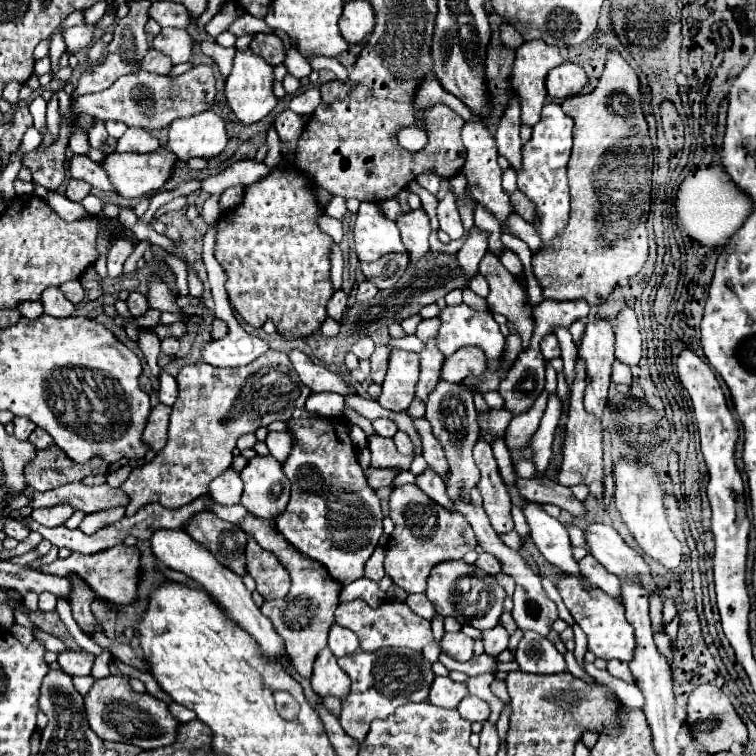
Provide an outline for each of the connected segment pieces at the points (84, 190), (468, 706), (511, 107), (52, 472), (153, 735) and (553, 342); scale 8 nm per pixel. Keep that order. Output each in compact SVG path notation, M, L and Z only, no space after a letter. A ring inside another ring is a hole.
M70 181L68 183L68 187L66 187L66 197L70 199L70 201L82 201L88 193L90 193L90 189L92 189L92 185L86 185L86 183L82 183L82 181Z
M474 695L464 697L464 699L458 703L456 709L458 709L458 713L460 713L464 719L468 719L468 721L482 721L482 719L488 719L488 715L490 715L488 705L486 705L482 699L474 697Z
M512 97L494 133L498 153L504 155L512 167L518 167L518 151L522 149L518 131L520 131L520 107L518 107L518 101Z
M52 445L48 449L36 451L36 457L24 467L26 483L38 491L50 491L74 481L90 473L106 473L108 467L100 457L92 457L88 463L74 463L60 447Z
M108 675L98 679L84 697L86 715L92 731L104 741L130 743L140 749L158 749L174 743L178 721L168 713L166 703L148 693L136 693L130 689L124 675Z
M554 333L546 335L546 339L542 339L540 343L540 351L544 355L544 359L554 359L554 357L560 357L560 347L558 347L558 339Z

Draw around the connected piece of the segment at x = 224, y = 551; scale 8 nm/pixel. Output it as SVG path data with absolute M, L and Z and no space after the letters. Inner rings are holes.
M214 513L196 515L186 527L186 533L198 543L208 547L208 551L230 571L246 575L246 533L228 521L218 519ZM234 529L234 531L230 531Z

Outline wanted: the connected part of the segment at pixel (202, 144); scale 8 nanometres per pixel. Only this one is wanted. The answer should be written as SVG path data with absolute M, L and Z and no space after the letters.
M212 111L174 119L170 123L168 147L180 161L188 161L190 157L216 157L224 151L226 143L228 135L224 121Z

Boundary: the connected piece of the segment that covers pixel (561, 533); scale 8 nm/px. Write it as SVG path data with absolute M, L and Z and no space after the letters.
M526 503L522 511L530 525L530 537L534 539L540 553L560 571L580 575L578 563L570 551L570 539L566 527L558 519L552 519L540 503Z

